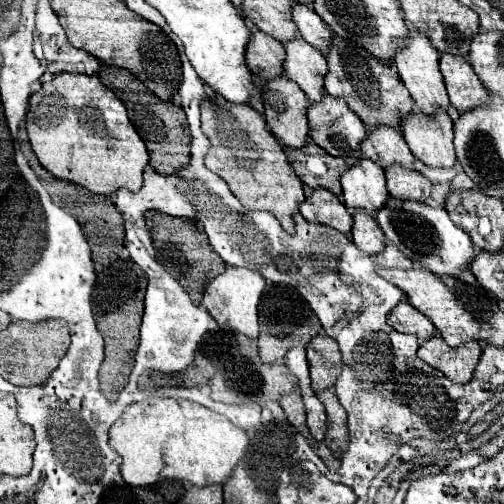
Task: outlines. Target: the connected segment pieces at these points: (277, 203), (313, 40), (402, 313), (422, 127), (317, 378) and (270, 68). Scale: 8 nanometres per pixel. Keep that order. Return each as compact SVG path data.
M216 94L216 100L204 102L204 106L202 106L202 130L212 142L212 148L206 154L206 168L212 170L214 174L218 174L228 184L232 194L248 210L266 210L266 212L274 214L276 220L282 224L282 228L288 234L294 234L294 214L298 212L298 206L306 200L304 188L302 188L300 178L290 168L282 144L272 136L264 118L248 104L232 104L228 100L224 100L220 94Z
M294 4L292 8L294 14L294 22L300 30L300 36L312 44L316 50L326 52L328 46L332 46L332 34L326 22L322 22L322 18L314 12L312 6L302 6L302 4Z
M406 300L400 302L388 314L388 324L398 332L418 336L420 340L428 340L436 334L436 326L422 312L418 312L412 304L408 304Z
M408 114L400 126L412 154L428 168L454 168L452 120L448 114Z
M318 334L306 346L306 352L308 352L310 374L312 374L312 390L320 392L334 386L342 370L342 356L338 344L330 336Z
M264 32L252 34L252 40L246 48L246 64L262 82L274 80L282 74L284 58L286 50L282 42L274 40Z

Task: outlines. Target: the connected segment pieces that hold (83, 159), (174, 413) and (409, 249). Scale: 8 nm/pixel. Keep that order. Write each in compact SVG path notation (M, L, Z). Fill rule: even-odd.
M56 74L52 82L42 84L42 88L30 96L30 108L26 114L26 130L30 146L40 160L40 164L54 174L56 178L80 184L90 192L110 196L112 192L126 188L126 190L140 190L142 188L142 172L148 164L148 150L134 130L126 106L108 90L98 76L86 74Z
M148 398L124 410L122 418L110 428L110 444L124 458L120 472L130 486L180 480L200 488L224 484L240 458L244 458L250 440L228 418L200 404L174 398Z
M388 198L384 208L378 212L376 222L386 234L388 242L396 244L402 254L418 262L424 270L428 268L428 272L436 276L458 276L470 266L472 258L476 256L476 248L468 234L450 220L448 212L442 206Z

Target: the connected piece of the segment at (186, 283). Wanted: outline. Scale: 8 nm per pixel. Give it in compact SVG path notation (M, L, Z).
M148 212L146 214L146 224L148 224L148 230L150 230L152 240L154 240L158 262L166 270L172 270L176 276L186 276L184 280L178 280L178 282L190 294L192 302L196 306L200 306L204 288L210 282L206 276L218 276L222 272L222 268L226 268L222 258L210 248L208 236L204 234L204 228L196 220L172 218L172 216L166 216L166 214L160 214L160 212Z

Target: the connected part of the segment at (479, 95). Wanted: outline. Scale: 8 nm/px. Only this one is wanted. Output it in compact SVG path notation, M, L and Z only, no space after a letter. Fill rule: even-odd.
M442 54L440 72L444 76L450 102L460 114L490 102L486 88L474 74L472 66L468 62L464 62L464 58L452 56L452 54Z

